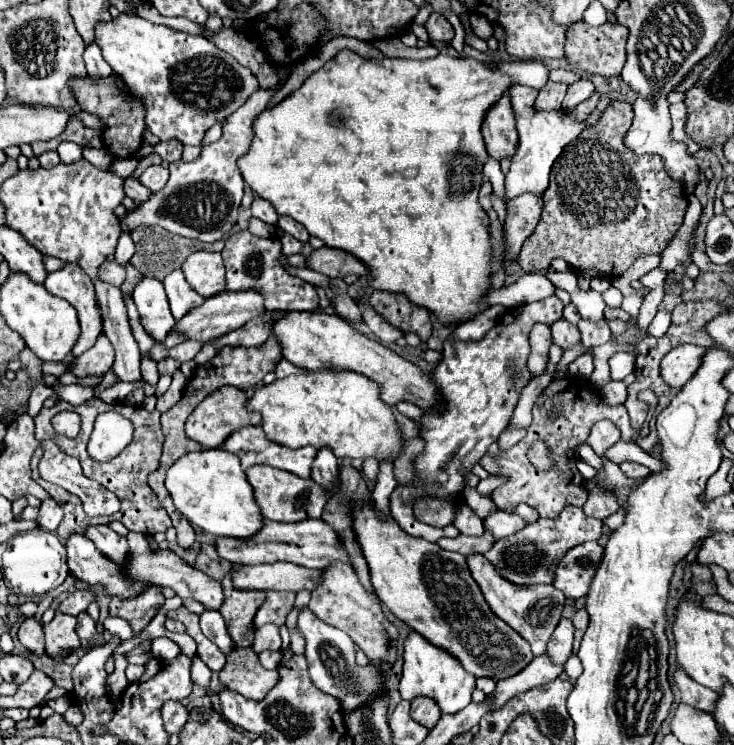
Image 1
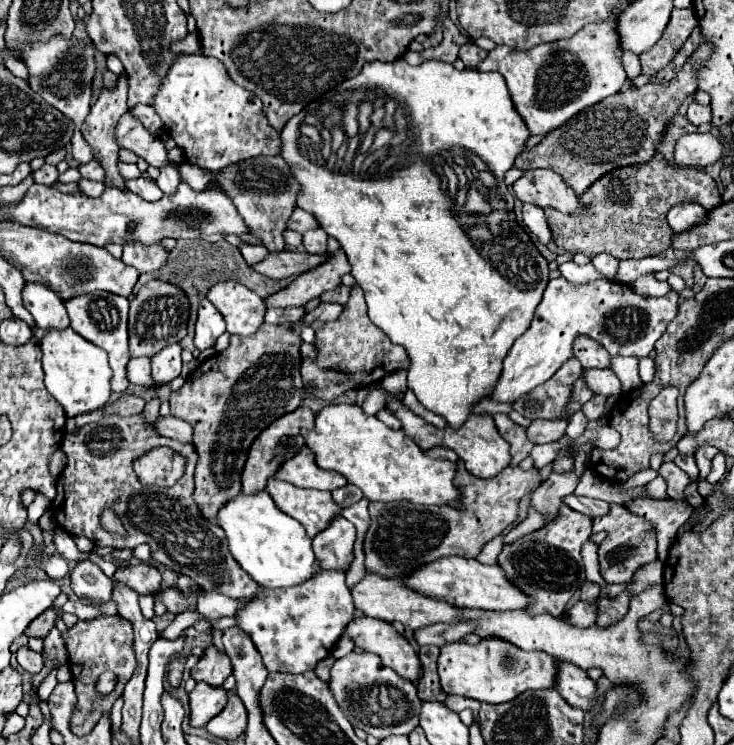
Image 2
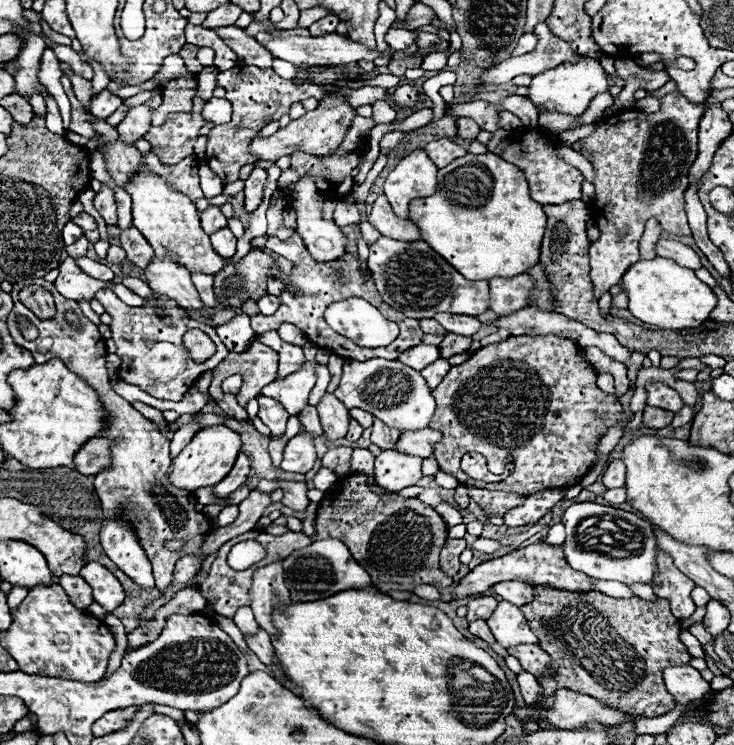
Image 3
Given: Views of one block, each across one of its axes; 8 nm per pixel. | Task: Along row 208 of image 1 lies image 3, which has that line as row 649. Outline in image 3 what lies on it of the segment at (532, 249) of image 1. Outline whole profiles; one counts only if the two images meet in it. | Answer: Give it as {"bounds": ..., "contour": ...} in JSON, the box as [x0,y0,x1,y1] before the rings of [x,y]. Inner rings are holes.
{"bounds":[520,586,692,718],"contour":[[[538,586],[534,602],[520,608],[538,636],[538,644],[552,658],[552,676],[538,676],[546,696],[566,688],[588,694],[604,704],[614,704],[622,712],[654,718],[674,708],[674,698],[666,692],[662,670],[692,656],[680,642],[680,620],[672,616],[666,598],[648,602],[640,598],[608,598],[600,592],[568,592]]]}

